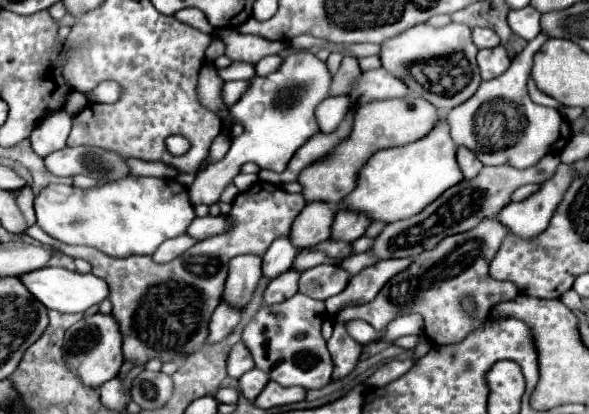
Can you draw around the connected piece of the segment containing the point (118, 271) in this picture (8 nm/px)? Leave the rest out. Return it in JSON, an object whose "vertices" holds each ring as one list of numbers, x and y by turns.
{"vertices":[[258,180,252,188,236,196,230,212,236,224,230,232,194,244,168,264,156,264,152,256,128,256,124,260,116,260,112,256,104,256,104,252,96,252,96,248,60,244,60,240,48,236,38,224,24,230,24,234,44,246,50,246,72,258,84,258,92,264,92,272,110,288,108,298,112,302,112,316,118,320,122,330,126,360,144,364,160,356,164,362,168,362,184,360,206,342,208,322,220,304,230,258,240,254,264,256,274,238,286,236,290,232,292,222,304,206,306,200,302,194,288,194,276,184]]}

